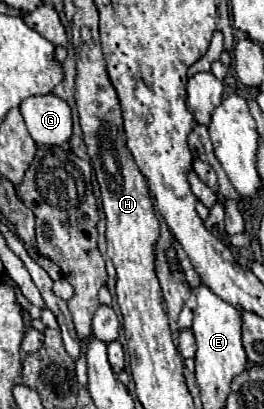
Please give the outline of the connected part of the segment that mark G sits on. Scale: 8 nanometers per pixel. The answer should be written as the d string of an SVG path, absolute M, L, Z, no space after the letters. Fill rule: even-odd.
M56 94L30 96L20 104L20 112L36 144L60 146L72 134L72 110Z

